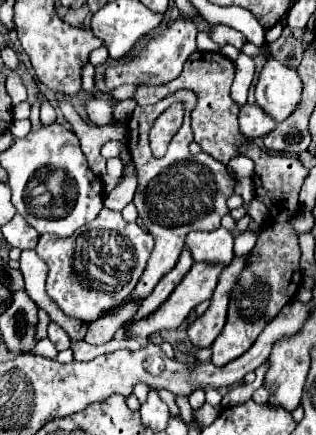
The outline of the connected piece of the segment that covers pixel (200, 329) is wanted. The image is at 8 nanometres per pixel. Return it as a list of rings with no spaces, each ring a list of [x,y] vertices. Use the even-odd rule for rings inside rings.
[[[235,257],[229,263],[229,267],[223,269],[223,273],[219,275],[217,287],[213,291],[209,309],[201,317],[197,317],[193,323],[189,323],[187,337],[195,347],[209,349],[217,339],[217,335],[221,333],[225,325],[225,311],[229,305],[229,291],[233,289],[233,283],[237,281],[239,271],[245,269],[245,259],[247,257]]]

